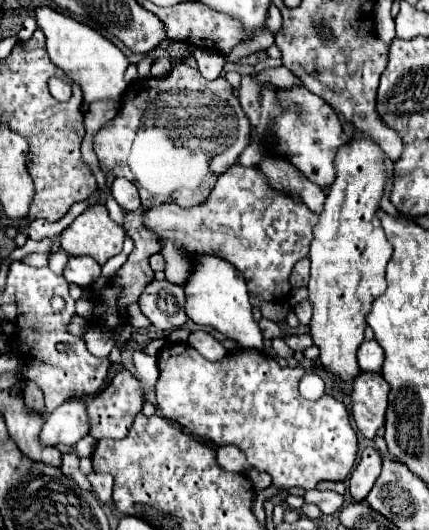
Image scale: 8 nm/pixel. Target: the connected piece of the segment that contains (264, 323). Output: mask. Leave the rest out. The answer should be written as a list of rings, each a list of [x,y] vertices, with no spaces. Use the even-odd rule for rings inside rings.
[[[261,319],[259,321],[259,327],[261,327],[261,333],[265,339],[275,339],[275,337],[283,337],[283,331],[279,329],[279,325],[275,321],[269,321],[269,319]]]

